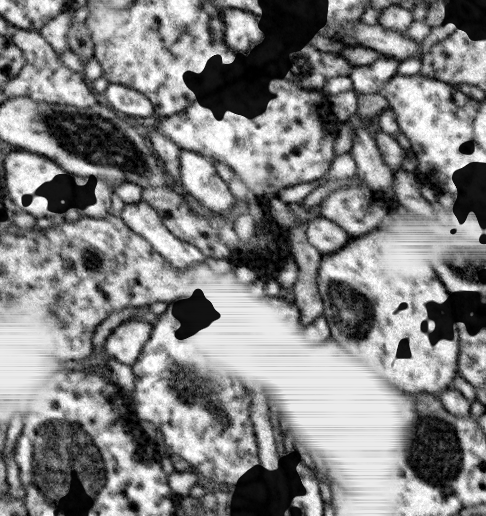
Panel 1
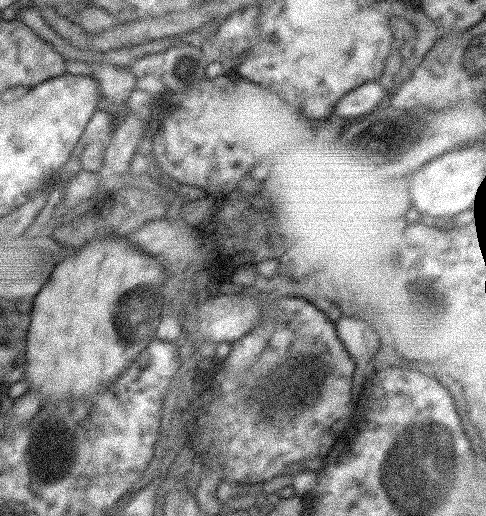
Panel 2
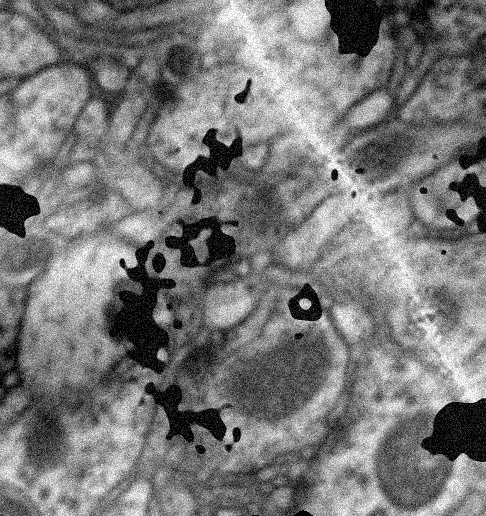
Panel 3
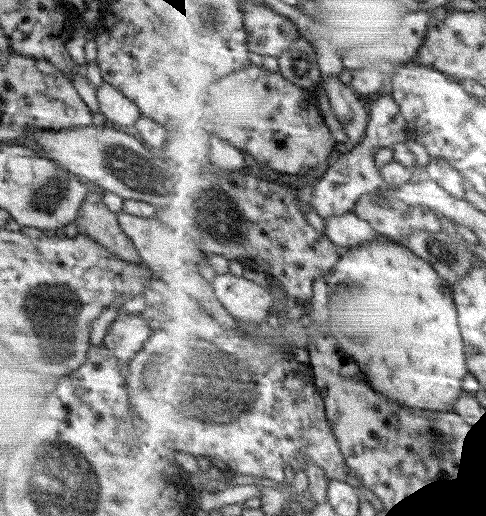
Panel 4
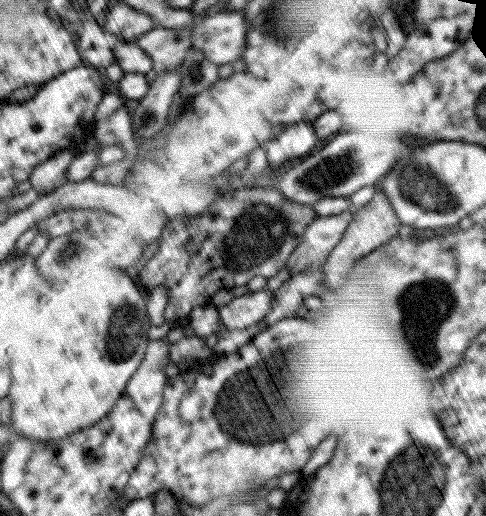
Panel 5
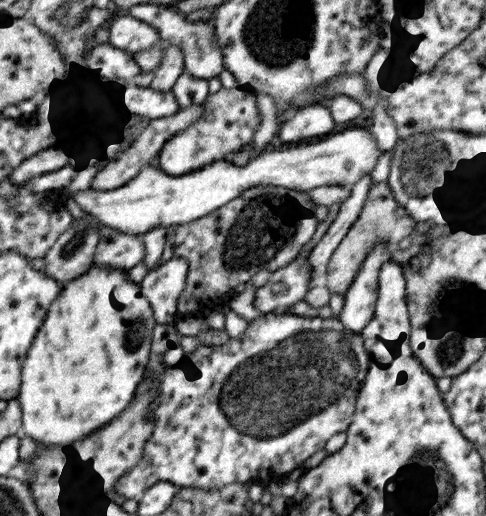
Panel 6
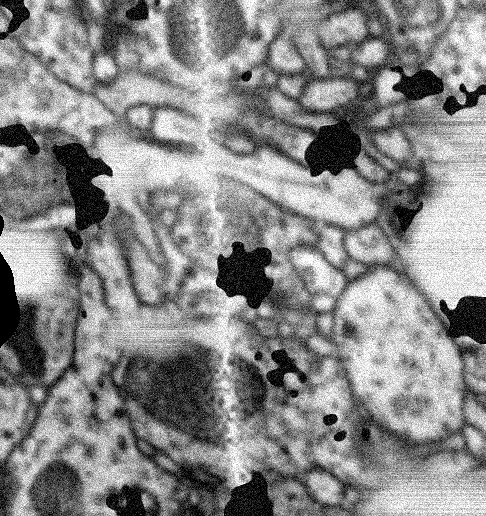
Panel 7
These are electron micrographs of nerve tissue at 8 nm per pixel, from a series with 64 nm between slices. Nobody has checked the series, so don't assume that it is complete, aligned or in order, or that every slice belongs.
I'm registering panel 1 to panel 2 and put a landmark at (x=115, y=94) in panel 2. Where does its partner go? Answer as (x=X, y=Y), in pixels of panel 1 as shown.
(x=370, y=94)

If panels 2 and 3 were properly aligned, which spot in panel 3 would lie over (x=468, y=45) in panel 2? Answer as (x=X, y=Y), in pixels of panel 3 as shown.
(x=474, y=56)

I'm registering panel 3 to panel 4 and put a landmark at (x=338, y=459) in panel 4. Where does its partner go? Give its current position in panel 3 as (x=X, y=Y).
(x=142, y=459)

